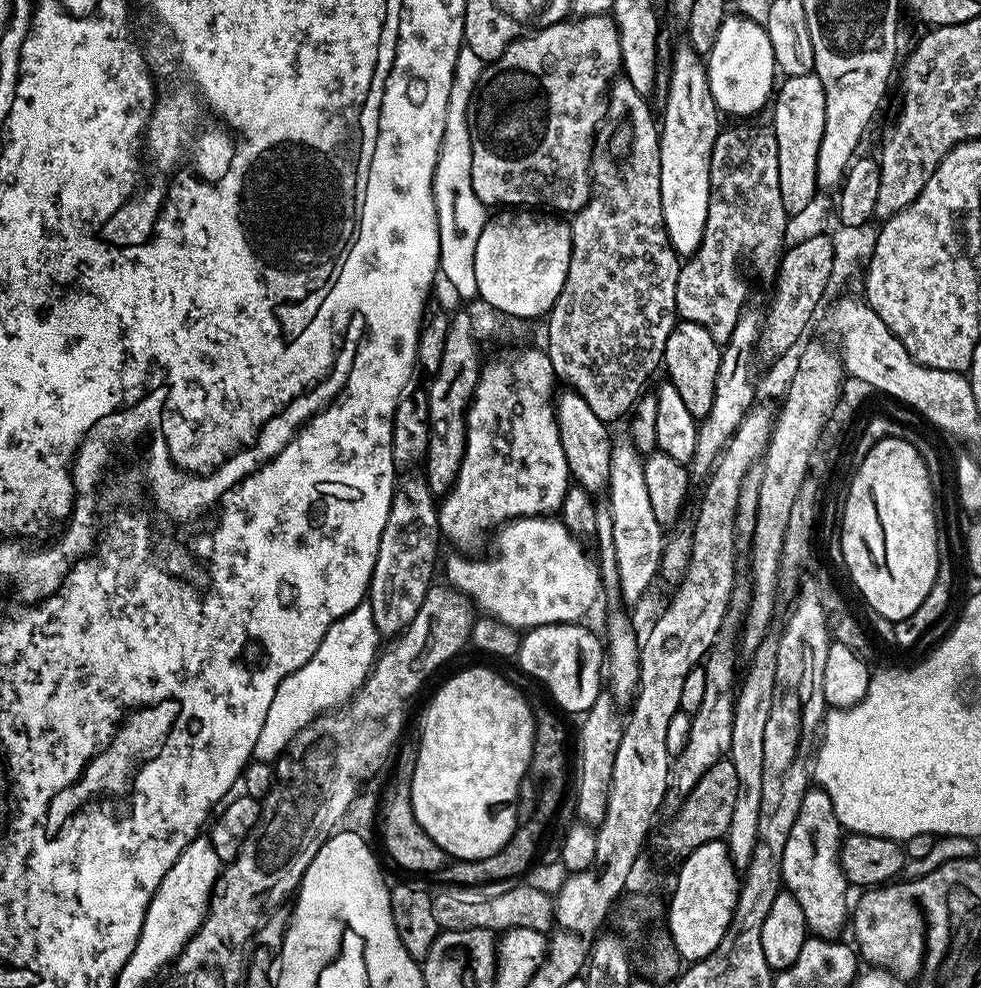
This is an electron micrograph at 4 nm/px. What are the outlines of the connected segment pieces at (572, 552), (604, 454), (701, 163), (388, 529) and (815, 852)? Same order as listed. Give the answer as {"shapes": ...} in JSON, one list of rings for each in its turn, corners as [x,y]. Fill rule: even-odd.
{"shapes":[[[[523,516],[521,520],[510,520],[507,524],[500,525],[495,529],[494,537],[496,541],[492,544],[492,553],[489,556],[484,556],[481,560],[471,560],[468,554],[456,554],[460,556],[452,556],[444,564],[444,572],[448,575],[447,583],[451,585],[455,591],[462,593],[468,597],[469,601],[477,609],[480,608],[485,617],[491,618],[496,621],[497,624],[505,624],[508,628],[514,628],[517,630],[527,630],[530,628],[537,628],[538,626],[546,626],[547,624],[574,624],[583,621],[584,615],[591,610],[596,604],[596,599],[601,599],[602,589],[600,580],[600,566],[594,559],[593,553],[587,552],[583,548],[581,537],[570,534],[570,530],[559,520],[559,518],[553,518],[552,516]]],[[[571,390],[557,395],[556,421],[558,422],[558,438],[562,442],[562,454],[566,454],[566,466],[569,477],[587,492],[600,494],[608,487],[610,478],[610,444],[609,425],[590,410],[590,406],[582,399],[582,394]]],[[[687,46],[673,51],[670,56],[668,74],[668,93],[662,102],[664,120],[659,121],[660,157],[662,158],[662,218],[666,222],[666,234],[670,238],[670,246],[681,258],[692,256],[702,242],[702,234],[706,230],[706,218],[710,210],[710,158],[714,150],[714,142],[722,130],[722,113],[717,108],[714,98],[708,89],[708,70],[700,55]]],[[[408,470],[408,472],[399,477],[396,482],[396,489],[392,495],[392,505],[390,506],[390,514],[386,518],[386,526],[382,530],[382,542],[378,542],[378,558],[374,562],[374,574],[370,578],[370,586],[368,587],[368,594],[366,602],[372,611],[374,618],[374,626],[380,631],[381,637],[395,638],[401,632],[405,632],[410,626],[410,622],[414,622],[414,614],[418,614],[418,606],[422,606],[422,598],[426,598],[428,589],[433,587],[434,580],[432,580],[432,563],[436,560],[436,546],[442,542],[442,533],[440,530],[440,514],[438,511],[437,497],[432,495],[430,486],[428,485],[428,477],[420,470]]],[[[818,786],[809,787],[808,792],[802,798],[802,806],[798,809],[798,818],[794,818],[794,826],[790,826],[790,838],[786,838],[786,850],[782,853],[782,874],[780,879],[783,887],[798,902],[798,906],[802,906],[802,914],[806,914],[806,922],[808,923],[808,931],[814,936],[823,936],[825,938],[836,938],[841,935],[840,931],[845,931],[846,925],[850,920],[850,900],[848,904],[848,891],[850,885],[843,874],[840,866],[840,846],[842,841],[842,829],[838,818],[834,814],[834,802],[830,802],[830,794],[826,794]]]]}

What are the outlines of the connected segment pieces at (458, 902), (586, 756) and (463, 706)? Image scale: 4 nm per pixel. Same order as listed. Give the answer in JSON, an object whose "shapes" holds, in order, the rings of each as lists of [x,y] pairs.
{"shapes":[[[[526,882],[519,884],[521,885],[518,888],[508,886],[503,890],[477,890],[455,886],[441,887],[439,889],[441,892],[432,896],[434,918],[439,922],[441,929],[450,931],[487,928],[496,934],[509,928],[529,928],[530,930],[547,933],[554,924],[553,897],[529,887]]],[[[608,690],[601,691],[600,697],[590,706],[588,712],[583,713],[580,724],[580,733],[574,736],[574,782],[576,786],[576,810],[577,816],[585,823],[593,826],[600,824],[606,814],[606,800],[609,797],[610,778],[613,777],[614,754],[618,752],[618,745],[622,742],[622,723],[621,709],[615,702],[615,698]]],[[[464,668],[457,676],[452,676],[436,693],[432,696],[432,701],[428,704],[428,709],[424,712],[424,725],[418,729],[420,737],[420,749],[418,750],[417,765],[414,767],[413,784],[410,786],[410,802],[414,806],[414,818],[418,818],[418,826],[422,826],[422,830],[426,830],[426,834],[430,834],[430,838],[434,838],[434,842],[438,842],[438,846],[452,860],[481,860],[482,858],[490,858],[494,854],[498,854],[498,850],[502,850],[502,846],[506,846],[506,842],[510,842],[510,838],[516,833],[518,821],[516,819],[516,801],[520,795],[520,783],[529,775],[532,766],[532,750],[534,742],[534,726],[536,725],[536,717],[534,715],[533,705],[528,705],[528,700],[507,680],[504,676],[499,676],[492,668]]]]}

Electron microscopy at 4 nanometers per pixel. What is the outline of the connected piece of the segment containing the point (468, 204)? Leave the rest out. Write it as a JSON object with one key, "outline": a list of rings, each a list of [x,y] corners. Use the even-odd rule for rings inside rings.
{"outline":[[[461,47],[452,75],[450,102],[446,106],[446,130],[440,143],[438,162],[432,179],[432,197],[440,235],[439,275],[462,299],[474,301],[478,296],[478,278],[474,275],[474,250],[478,246],[478,234],[482,234],[482,230],[488,225],[490,212],[474,194],[470,178],[472,147],[468,133],[468,103],[472,101],[472,92],[476,89],[485,67],[485,61],[480,60],[474,50]]]}

